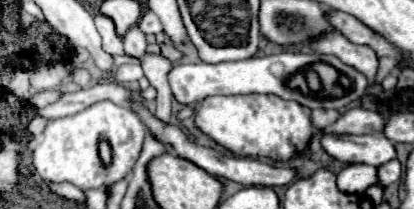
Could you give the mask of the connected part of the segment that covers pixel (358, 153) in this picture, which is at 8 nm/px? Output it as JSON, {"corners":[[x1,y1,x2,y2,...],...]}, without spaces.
{"corners":[[324,135,322,147,342,163,382,165,396,157,394,145,382,135]]}

